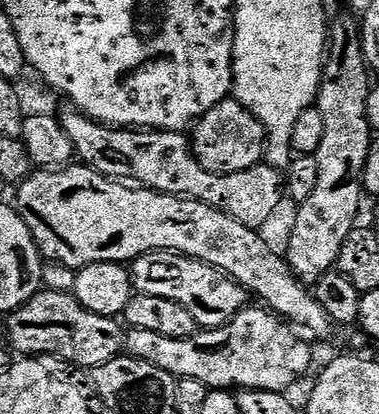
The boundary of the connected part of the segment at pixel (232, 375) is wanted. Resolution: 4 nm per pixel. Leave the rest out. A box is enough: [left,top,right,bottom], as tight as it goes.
[124,306,312,393]

